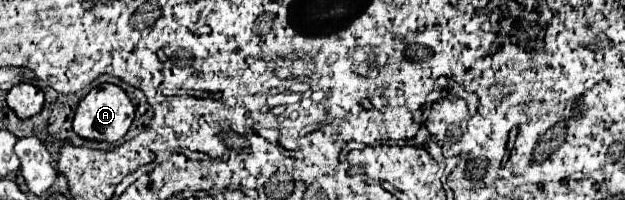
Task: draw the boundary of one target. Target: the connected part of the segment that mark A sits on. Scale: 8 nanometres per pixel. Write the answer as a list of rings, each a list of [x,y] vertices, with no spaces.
[[[103,84],[103,86],[93,88],[79,102],[75,118],[73,118],[73,130],[75,130],[77,136],[81,136],[85,140],[117,142],[119,138],[123,138],[129,132],[133,118],[135,118],[135,106],[127,98],[127,94],[119,86],[115,86],[115,84]]]

